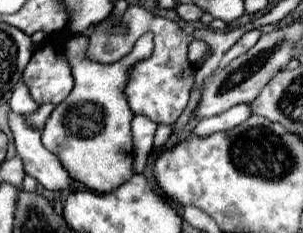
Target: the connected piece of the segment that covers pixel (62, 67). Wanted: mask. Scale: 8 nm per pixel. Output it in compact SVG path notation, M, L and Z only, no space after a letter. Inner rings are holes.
M52 33L42 41L24 69L24 83L38 105L62 103L74 85L70 65L62 53L64 35Z

